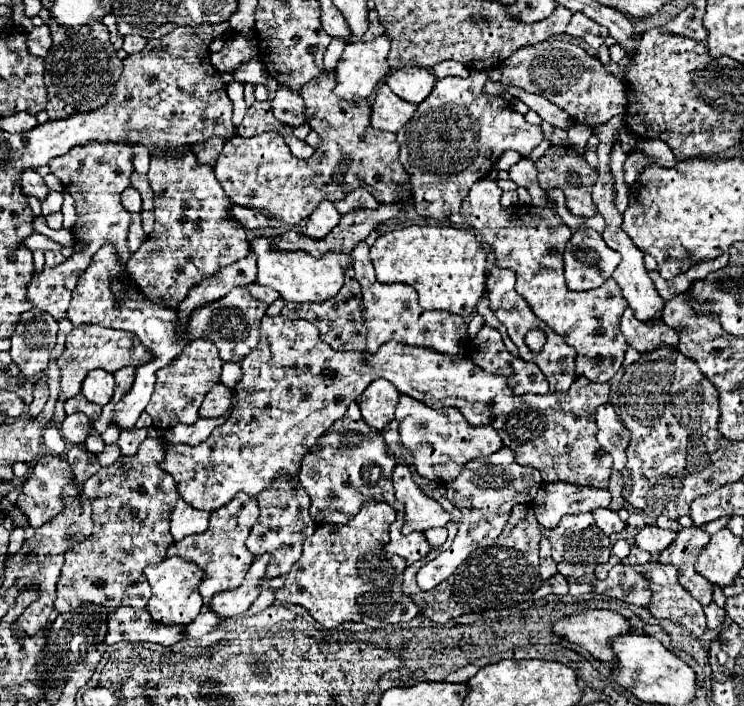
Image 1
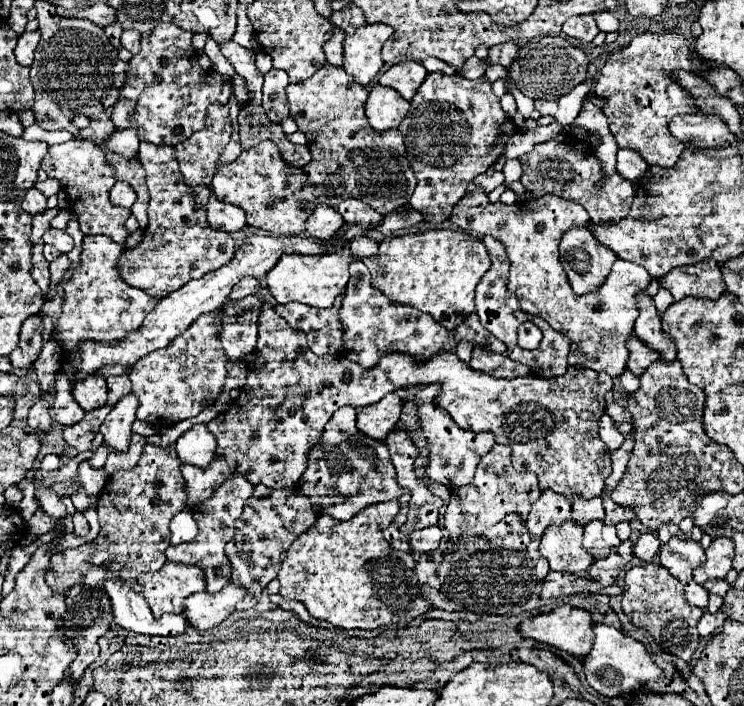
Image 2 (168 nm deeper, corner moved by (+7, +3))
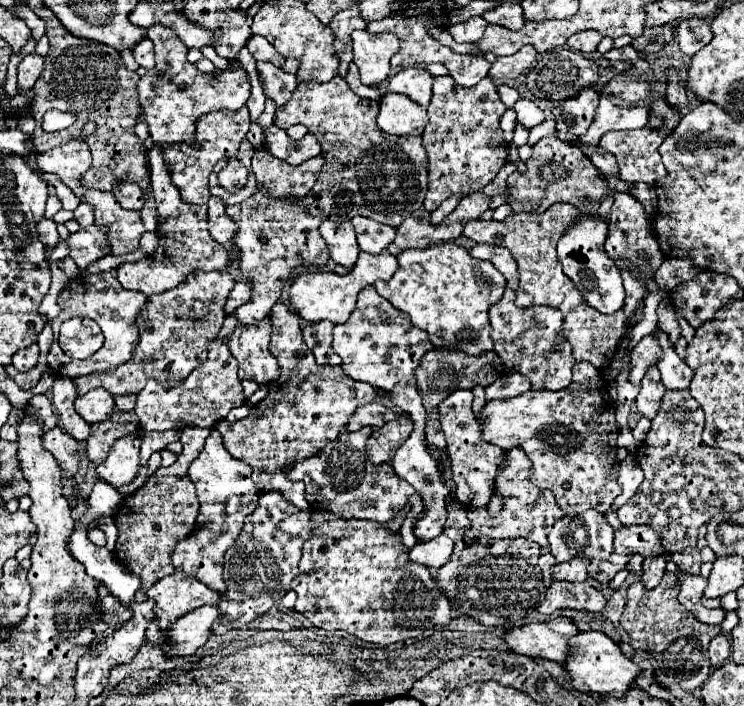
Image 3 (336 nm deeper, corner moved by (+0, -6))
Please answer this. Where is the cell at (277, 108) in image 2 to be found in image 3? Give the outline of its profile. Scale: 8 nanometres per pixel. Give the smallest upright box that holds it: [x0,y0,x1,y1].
[256,61,298,107]

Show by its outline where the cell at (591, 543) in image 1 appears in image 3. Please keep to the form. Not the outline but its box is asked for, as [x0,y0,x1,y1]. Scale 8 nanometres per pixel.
[552,557,588,581]

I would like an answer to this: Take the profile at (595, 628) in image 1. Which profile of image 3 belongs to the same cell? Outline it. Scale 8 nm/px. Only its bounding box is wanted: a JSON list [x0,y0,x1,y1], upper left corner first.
[504,617,578,663]

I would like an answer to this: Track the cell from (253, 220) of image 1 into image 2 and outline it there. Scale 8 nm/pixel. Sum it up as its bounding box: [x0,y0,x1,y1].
[207,194,247,232]

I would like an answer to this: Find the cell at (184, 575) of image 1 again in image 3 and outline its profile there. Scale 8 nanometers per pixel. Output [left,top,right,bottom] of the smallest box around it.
[146,569,220,631]

